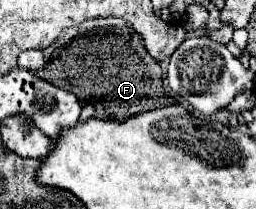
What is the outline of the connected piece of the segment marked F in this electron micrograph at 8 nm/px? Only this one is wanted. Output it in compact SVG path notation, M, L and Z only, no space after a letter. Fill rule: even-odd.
M95 18L81 26L71 26L43 54L47 64L35 74L75 94L81 106L91 104L95 118L123 122L141 112L175 104L163 86L159 62L149 56L141 36L119 18Z

